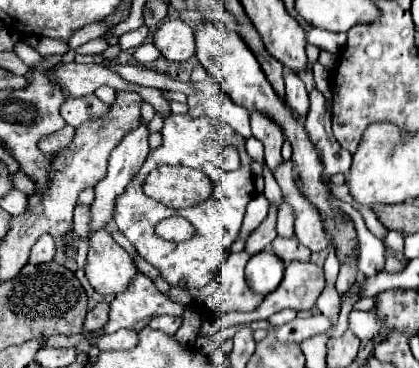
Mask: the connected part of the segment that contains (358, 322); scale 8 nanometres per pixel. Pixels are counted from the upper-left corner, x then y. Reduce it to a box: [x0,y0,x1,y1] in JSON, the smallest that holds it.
[350,311,382,339]

